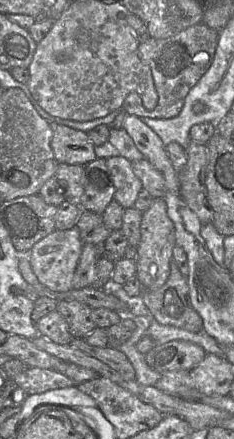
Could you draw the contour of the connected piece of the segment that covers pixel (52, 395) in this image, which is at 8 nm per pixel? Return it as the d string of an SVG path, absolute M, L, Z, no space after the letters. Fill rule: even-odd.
M70 386L27 395L21 405L20 419L26 418L38 405L97 407L91 396L79 390L77 386Z

